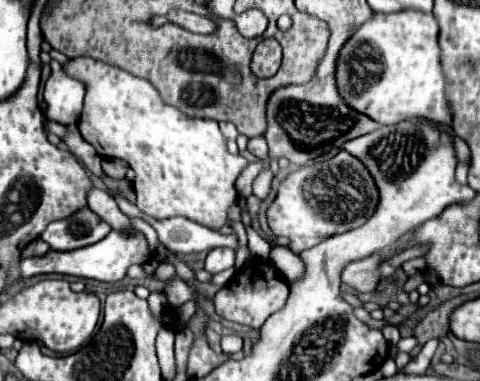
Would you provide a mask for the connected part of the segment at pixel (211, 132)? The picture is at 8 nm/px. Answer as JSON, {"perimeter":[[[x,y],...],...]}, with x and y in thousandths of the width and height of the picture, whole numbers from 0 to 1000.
{"perimeter":[[[190,150],[148,155],[135,176],[140,197],[160,202],[181,223],[173,297],[165,307],[165,344],[177,370],[190,370],[202,386],[202,402],[223,417],[256,417],[281,451],[277,493],[283,509],[281,538],[323,575],[352,570],[390,570],[444,606],[456,606],[473,591],[473,554],[494,538],[498,507],[490,475],[519,423],[498,417],[502,407],[481,407],[469,386],[469,365],[456,354],[456,328],[444,312],[406,312],[377,297],[369,281],[348,276],[331,239],[302,207],[277,202],[273,192],[244,181],[235,171],[198,160]]]}

